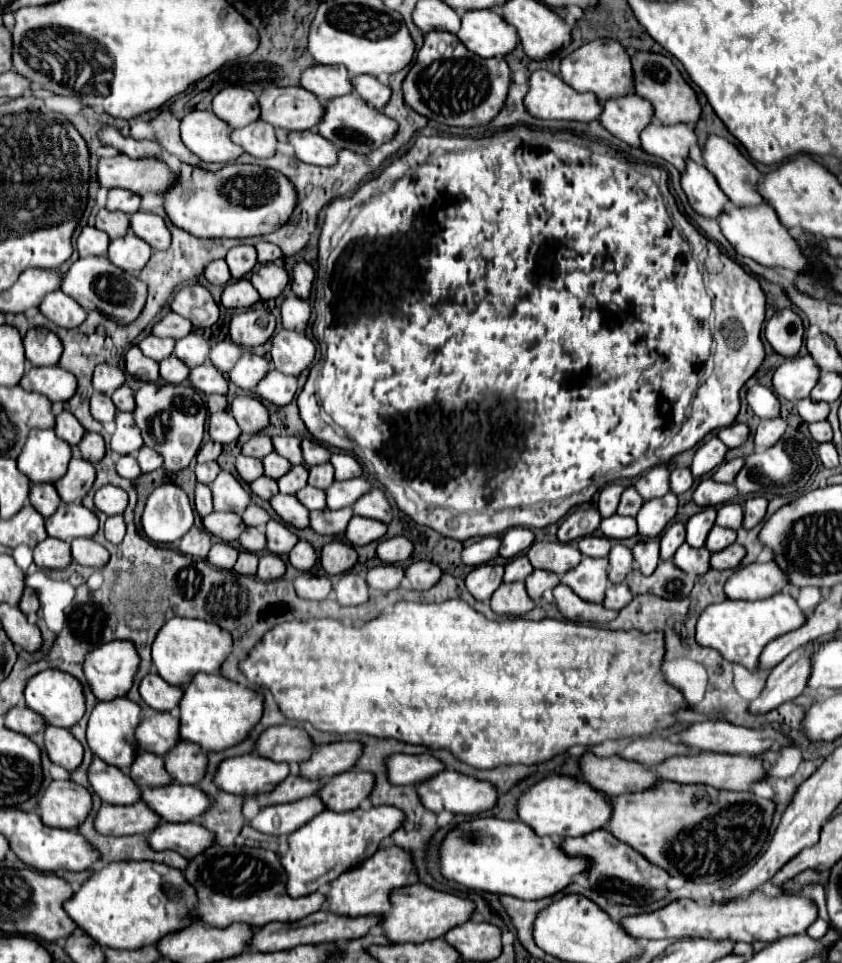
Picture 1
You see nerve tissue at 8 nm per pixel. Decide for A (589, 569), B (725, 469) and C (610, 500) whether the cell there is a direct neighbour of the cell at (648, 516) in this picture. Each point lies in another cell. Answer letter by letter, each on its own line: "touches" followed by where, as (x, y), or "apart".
A: apart
B: apart
C: apart

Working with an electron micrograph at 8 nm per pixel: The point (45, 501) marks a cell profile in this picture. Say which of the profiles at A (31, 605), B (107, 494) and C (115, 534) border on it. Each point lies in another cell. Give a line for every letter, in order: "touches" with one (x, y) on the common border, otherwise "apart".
A: apart
B: apart
C: apart

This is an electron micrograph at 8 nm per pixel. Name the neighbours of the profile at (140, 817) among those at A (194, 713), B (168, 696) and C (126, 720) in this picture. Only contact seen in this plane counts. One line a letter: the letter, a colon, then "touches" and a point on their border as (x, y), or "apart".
A: apart
B: apart
C: apart

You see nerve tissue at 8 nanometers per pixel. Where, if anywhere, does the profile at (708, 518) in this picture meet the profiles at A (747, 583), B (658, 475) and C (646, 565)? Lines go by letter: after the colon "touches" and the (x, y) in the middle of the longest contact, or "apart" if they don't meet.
A: apart
B: apart
C: apart

